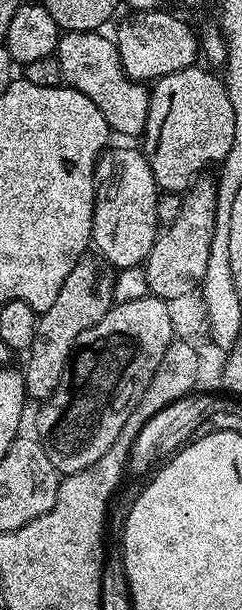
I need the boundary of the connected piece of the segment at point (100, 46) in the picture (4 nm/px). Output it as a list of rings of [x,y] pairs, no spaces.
[[[62,32],[57,40],[56,58],[61,68],[61,80],[68,88],[79,91],[103,111],[110,130],[122,133],[122,138],[140,138],[145,132],[147,111],[149,110],[149,89],[142,82],[132,81],[123,71],[119,59],[117,42],[112,36],[104,37],[104,32],[91,33]]]

